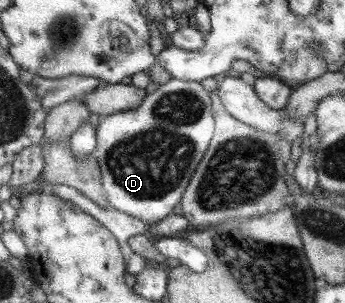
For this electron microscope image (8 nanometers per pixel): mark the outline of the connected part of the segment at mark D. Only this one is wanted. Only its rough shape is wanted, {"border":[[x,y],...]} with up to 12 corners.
{"border":[[173,78],[102,117],[110,206],[154,224],[213,140],[213,102]]}

